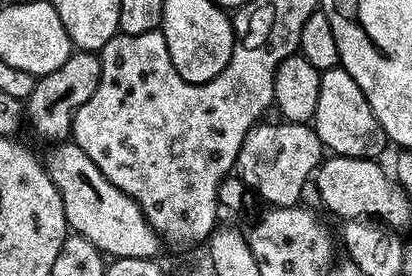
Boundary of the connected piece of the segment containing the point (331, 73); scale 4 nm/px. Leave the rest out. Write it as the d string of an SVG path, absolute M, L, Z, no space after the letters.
M341 66L322 72L319 80L321 93L317 93L317 113L313 126L324 148L333 155L378 160L379 154L389 147L389 140L373 109L369 109L369 101L365 101L361 85L357 85L357 81L353 81L353 77L349 77L347 70Z

